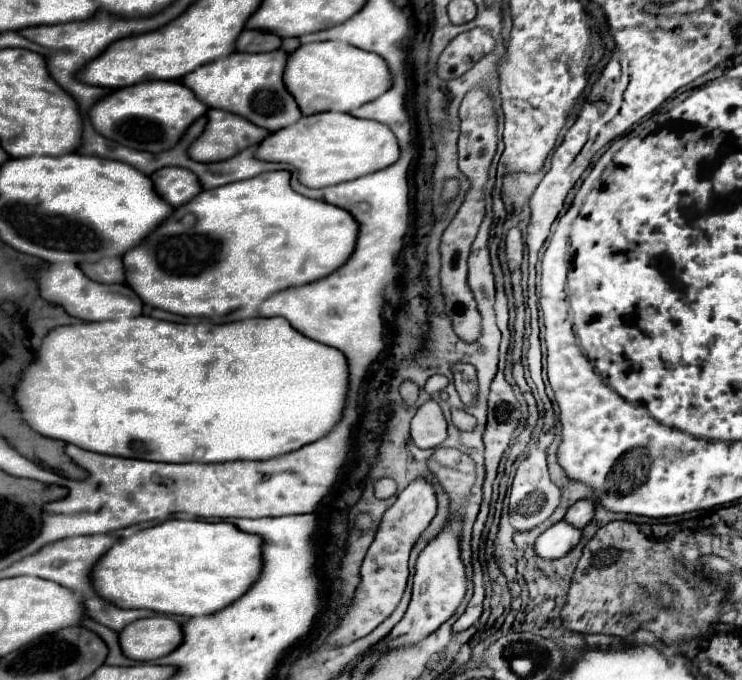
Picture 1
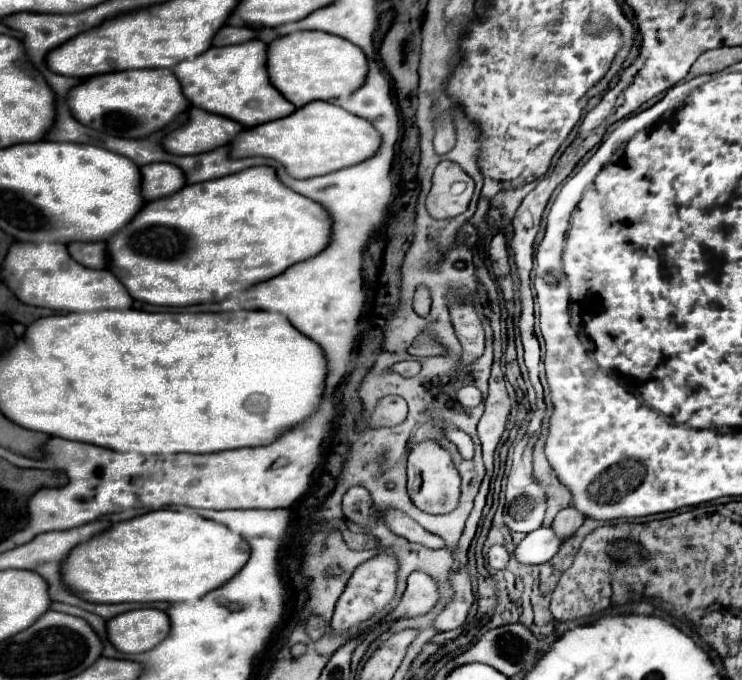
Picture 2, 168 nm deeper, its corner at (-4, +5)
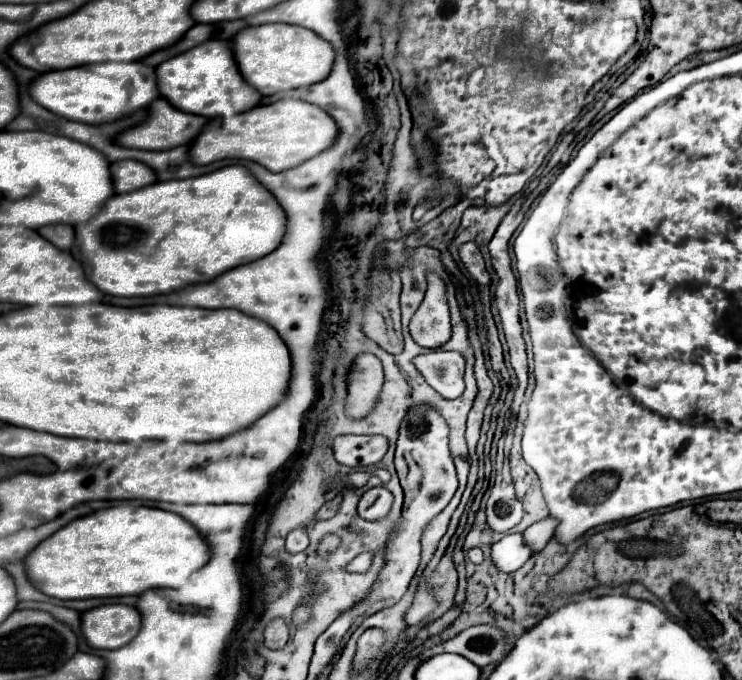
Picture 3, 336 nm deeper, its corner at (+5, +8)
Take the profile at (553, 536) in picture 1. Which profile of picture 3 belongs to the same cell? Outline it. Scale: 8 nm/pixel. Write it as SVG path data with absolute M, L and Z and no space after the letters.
M520 533L504 535L498 543L492 545L490 553L492 565L502 573L514 573L528 561L528 557L532 557L532 551L526 549L526 543L522 543Z

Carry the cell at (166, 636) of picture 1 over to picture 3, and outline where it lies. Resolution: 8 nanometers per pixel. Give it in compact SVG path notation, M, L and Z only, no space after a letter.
M100 605L80 615L80 629L94 649L118 649L140 631L140 615L128 605Z

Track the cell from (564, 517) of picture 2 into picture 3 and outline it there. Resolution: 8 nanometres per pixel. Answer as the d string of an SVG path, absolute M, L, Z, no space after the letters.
M546 517L546 519L530 525L530 527L522 533L524 543L526 543L534 553L538 553L538 551L542 551L542 549L546 547L546 543L552 539L554 529L556 529L556 521L554 521L552 517Z

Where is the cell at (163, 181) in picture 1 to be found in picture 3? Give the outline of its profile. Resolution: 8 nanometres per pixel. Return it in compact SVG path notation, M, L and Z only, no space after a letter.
M116 161L110 163L114 193L130 193L140 187L154 183L154 171L138 161Z

